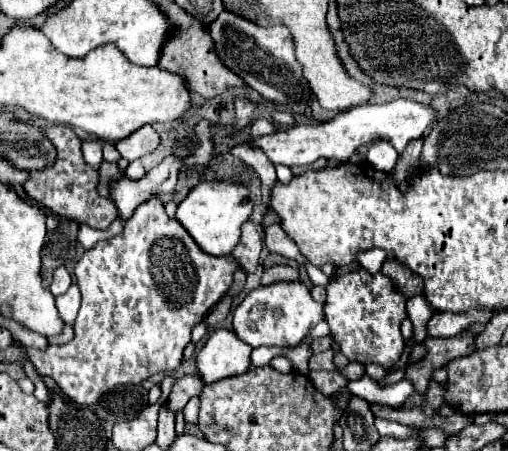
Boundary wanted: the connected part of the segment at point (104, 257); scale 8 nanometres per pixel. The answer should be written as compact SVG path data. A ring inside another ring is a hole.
M153 197L135 209L123 233L87 249L77 261L75 277L81 289L81 309L73 325L75 339L65 347L49 345L45 351L27 349L27 355L39 375L51 377L75 403L95 403L115 385L141 383L149 375L177 369L183 349L191 341L193 327L201 323L209 309L229 291L233 275L239 269L241 265L233 255L215 257L201 251L191 235L175 219L167 217L159 197Z

